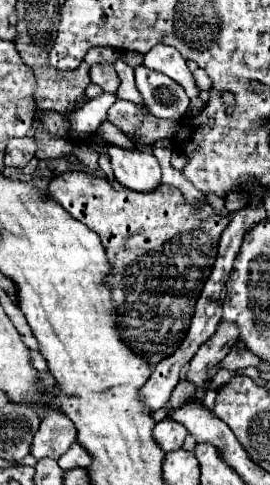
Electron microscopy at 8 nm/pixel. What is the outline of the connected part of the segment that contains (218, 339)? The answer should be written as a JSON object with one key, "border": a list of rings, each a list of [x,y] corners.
{"border":[[[222,323],[218,327],[218,331],[212,335],[212,339],[208,339],[198,353],[190,359],[188,371],[186,371],[186,381],[192,383],[194,387],[202,387],[204,379],[208,377],[210,367],[218,365],[228,351],[232,349],[232,345],[238,341],[238,329],[232,323]]]}

